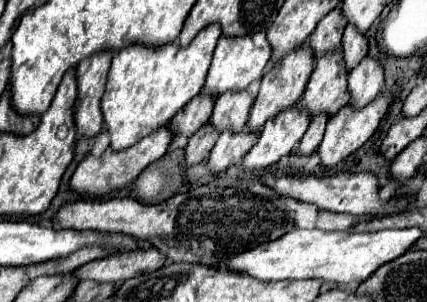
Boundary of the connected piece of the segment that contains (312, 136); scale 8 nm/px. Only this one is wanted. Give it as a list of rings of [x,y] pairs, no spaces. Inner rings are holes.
[[[314,116],[314,120],[310,122],[310,128],[308,132],[304,134],[304,138],[300,140],[300,146],[298,146],[298,154],[312,154],[318,144],[322,142],[322,136],[324,136],[324,128],[326,128],[326,116]]]

